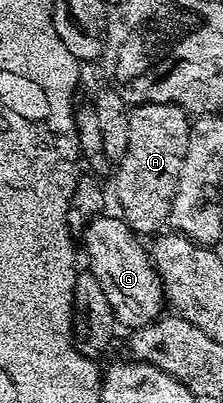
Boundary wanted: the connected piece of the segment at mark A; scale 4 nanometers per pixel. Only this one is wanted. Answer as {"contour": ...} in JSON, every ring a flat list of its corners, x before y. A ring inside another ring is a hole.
{"contour":[[138,103,130,110,127,125,127,153,116,160,113,191,124,219,138,237,156,236,169,222,171,201,175,201,175,185,179,185,179,169,187,153,191,126,190,116,177,103]]}

